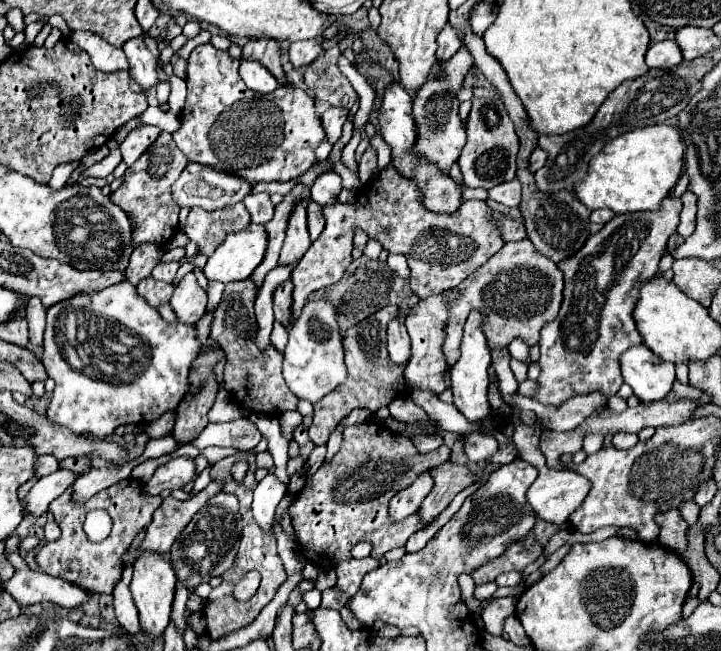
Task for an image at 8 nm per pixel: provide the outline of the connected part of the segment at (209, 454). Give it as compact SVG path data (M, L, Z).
M195 446L193 447L194 449L192 448L192 450L194 451L194 458L192 459L195 459L199 454L202 454L207 458L209 463L213 464L227 456L234 455L236 452L238 452L238 450L235 448L222 448L218 446L209 446L203 449L203 451L199 451L199 449L197 449Z

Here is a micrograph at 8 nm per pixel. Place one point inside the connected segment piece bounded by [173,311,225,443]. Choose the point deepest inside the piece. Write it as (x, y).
(191, 413)

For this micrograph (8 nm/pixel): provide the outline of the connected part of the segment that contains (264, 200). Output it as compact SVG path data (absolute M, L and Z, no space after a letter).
M255 193L255 195L247 195L243 199L247 211L251 213L251 221L253 223L259 223L259 225L265 225L271 217L273 217L273 209L275 205L269 201L269 195L267 193Z

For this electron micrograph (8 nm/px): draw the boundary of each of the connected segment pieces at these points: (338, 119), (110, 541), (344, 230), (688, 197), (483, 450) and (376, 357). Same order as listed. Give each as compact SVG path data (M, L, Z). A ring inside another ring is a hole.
M329 107L323 115L321 115L321 123L325 129L325 137L331 145L335 145L341 137L341 127L347 121L347 109L339 109L339 107Z
M131 477L121 479L121 481L113 483L111 487L99 491L83 507L73 507L71 505L71 491L67 491L61 497L57 497L55 501L51 501L51 505L49 505L49 513L53 513L55 523L61 527L61 537L57 541L41 545L35 555L35 561L37 561L39 569L47 575L61 577L73 585L79 585L81 589L91 591L91 593L99 593L99 595L107 593L109 595L121 579L123 557L125 557L131 541L141 531L147 529L147 525L151 523L151 517L159 505L161 505L161 499L147 495L143 491L141 481L131 479ZM91 509L103 509L113 519L111 535L107 539L103 539L101 543L89 541L83 531L85 513Z
M391 163L377 175L375 181L371 181L371 187L375 195L359 195L357 203L337 203L323 209L327 221L325 229L311 243L291 275L295 285L291 307L293 319L299 317L309 293L341 281L351 263L355 227L361 227L389 253L401 253L407 257L410 287L419 299L427 299L429 295L457 287L505 245L499 231L489 223L491 211L485 203L461 203L453 213L423 209L423 195L417 181L401 175Z
M685 193L681 197L683 201L683 211L681 211L681 221L679 221L679 227L677 227L677 233L681 237L685 235L691 235L695 231L695 195L693 193Z
M471 433L465 443L463 443L465 455L469 457L469 461L479 463L479 461L487 461L489 457L493 457L499 451L499 443L495 437L485 435L485 433Z
M393 305L383 307L379 313L359 321L359 325L353 325L343 335L343 347L345 347L345 365L347 365L347 381L331 393L331 397L325 397L315 407L313 423L309 427L309 437L315 445L325 445L329 433L339 425L341 419L345 419L353 409L363 407L369 411L377 411L379 407L389 405L391 399L405 395L403 389L403 367L395 365L387 357L387 325L397 315L397 309Z

